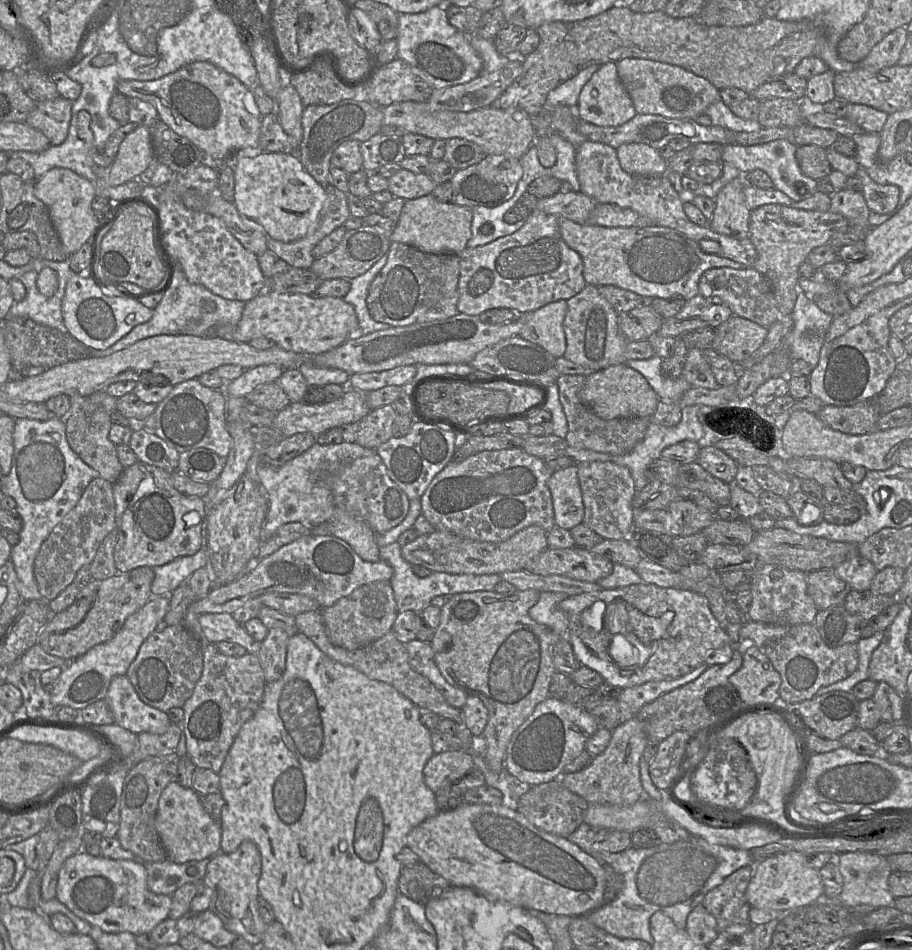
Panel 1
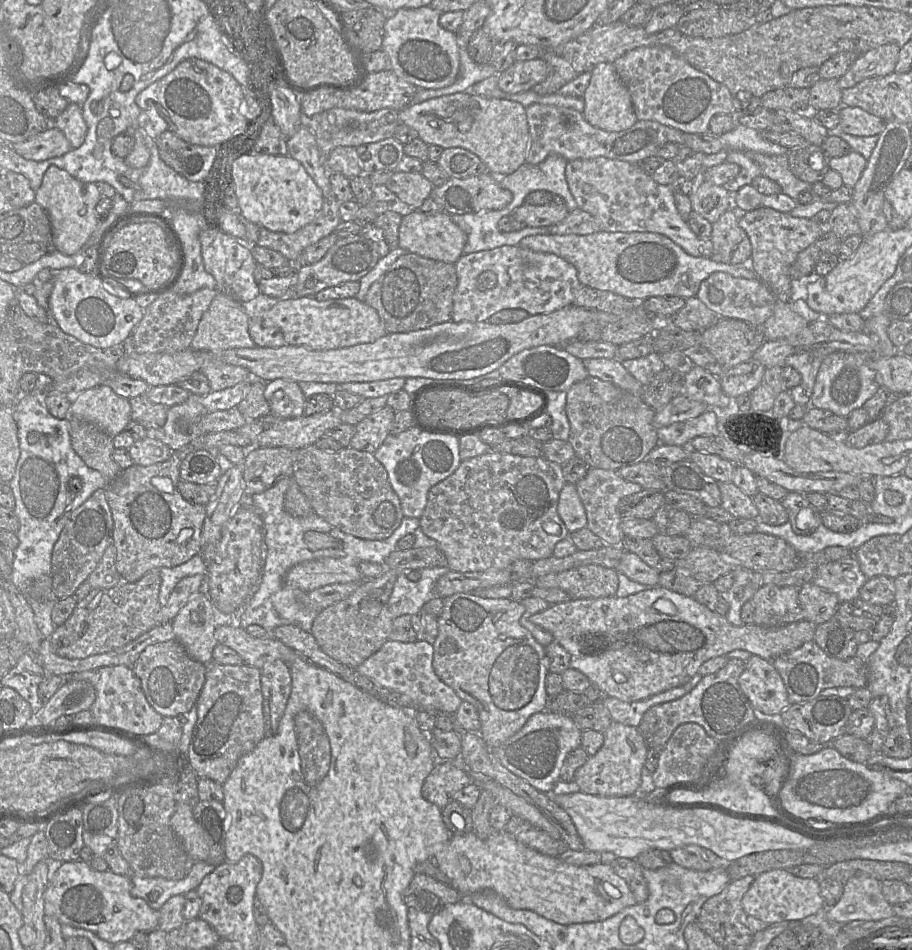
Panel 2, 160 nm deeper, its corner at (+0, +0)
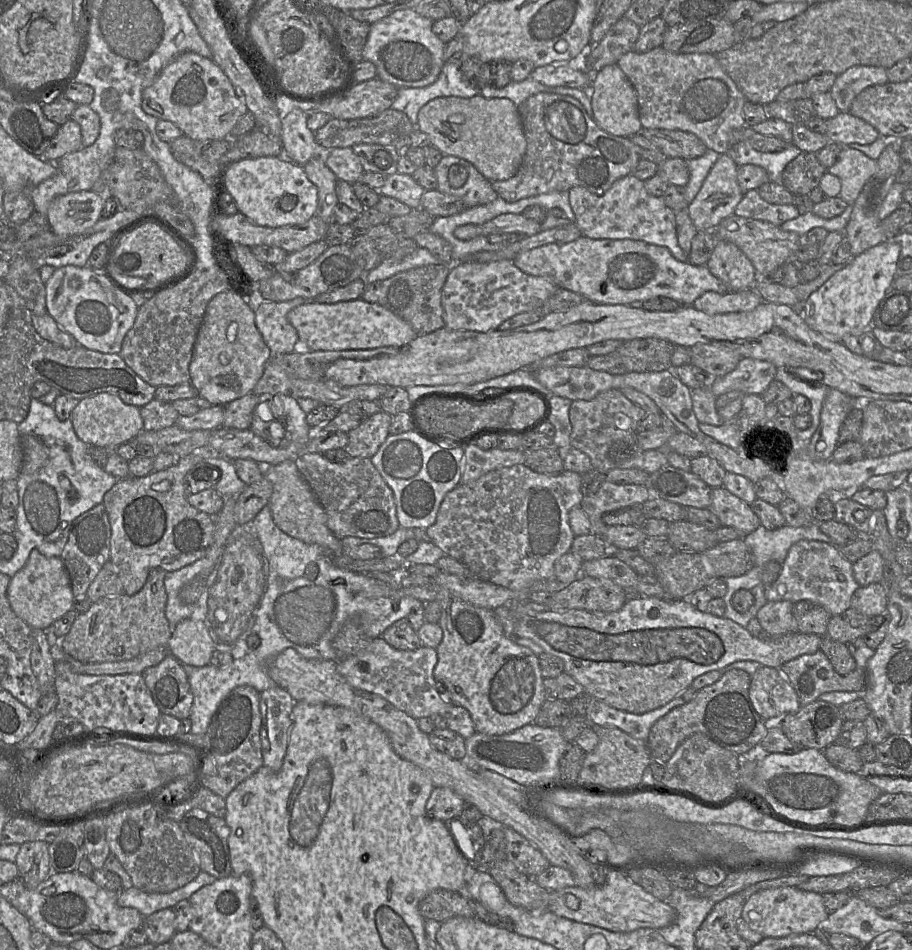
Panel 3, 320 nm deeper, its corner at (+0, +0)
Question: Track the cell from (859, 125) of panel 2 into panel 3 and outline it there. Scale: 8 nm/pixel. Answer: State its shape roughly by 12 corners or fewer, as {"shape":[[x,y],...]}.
{"shape":[[839,112],[826,120],[830,142],[868,145],[879,136],[871,124]]}

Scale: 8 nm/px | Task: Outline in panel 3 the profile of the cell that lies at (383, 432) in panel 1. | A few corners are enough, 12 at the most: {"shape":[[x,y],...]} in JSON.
{"shape":[[383,410],[348,433],[349,457],[373,457],[389,435]]}

